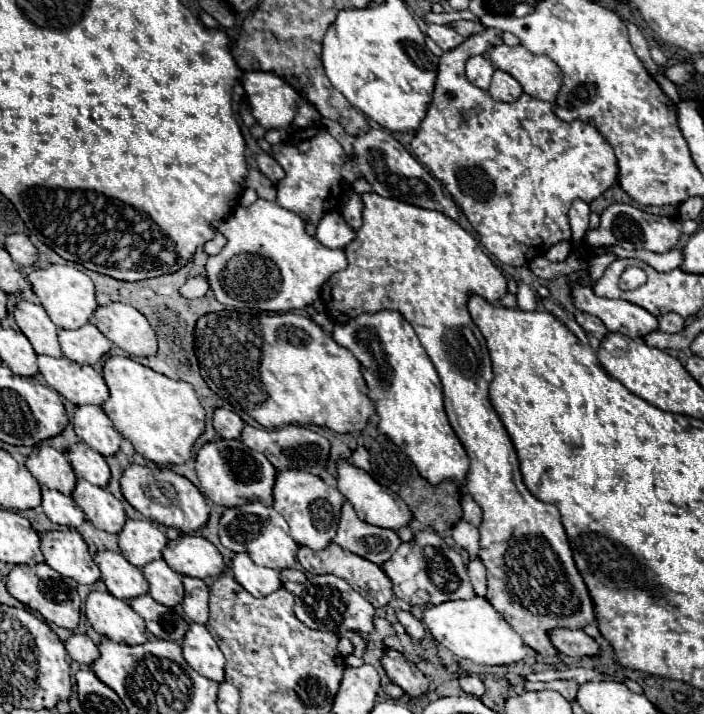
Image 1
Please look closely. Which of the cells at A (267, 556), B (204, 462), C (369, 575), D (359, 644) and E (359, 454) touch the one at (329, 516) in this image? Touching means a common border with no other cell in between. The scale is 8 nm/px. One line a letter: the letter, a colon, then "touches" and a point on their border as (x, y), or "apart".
A: touches (287, 523)
B: touches (273, 488)
C: touches (313, 548)
D: apart
E: apart

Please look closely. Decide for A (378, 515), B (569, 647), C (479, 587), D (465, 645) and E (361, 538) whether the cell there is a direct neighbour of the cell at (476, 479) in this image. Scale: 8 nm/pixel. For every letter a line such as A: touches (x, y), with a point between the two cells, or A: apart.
A: apart
B: touches (560, 628)
C: touches (485, 575)
D: touches (508, 623)
E: apart

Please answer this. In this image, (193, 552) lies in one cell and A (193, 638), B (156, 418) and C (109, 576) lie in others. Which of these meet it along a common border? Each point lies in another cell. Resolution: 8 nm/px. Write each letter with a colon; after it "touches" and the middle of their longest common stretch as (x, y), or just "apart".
A: apart
B: apart
C: apart

